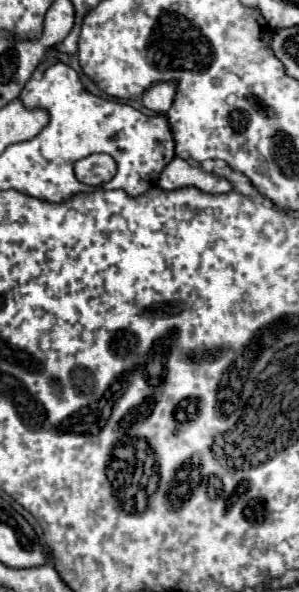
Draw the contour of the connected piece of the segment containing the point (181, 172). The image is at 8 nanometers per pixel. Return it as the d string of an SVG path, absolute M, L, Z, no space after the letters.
M175 157L161 173L157 187L161 187L163 191L175 191L175 189L183 189L183 187L197 187L205 193L217 195L217 193L227 193L231 191L231 185L227 179L219 179L213 177L209 173L203 173L201 169L191 167L187 161Z

